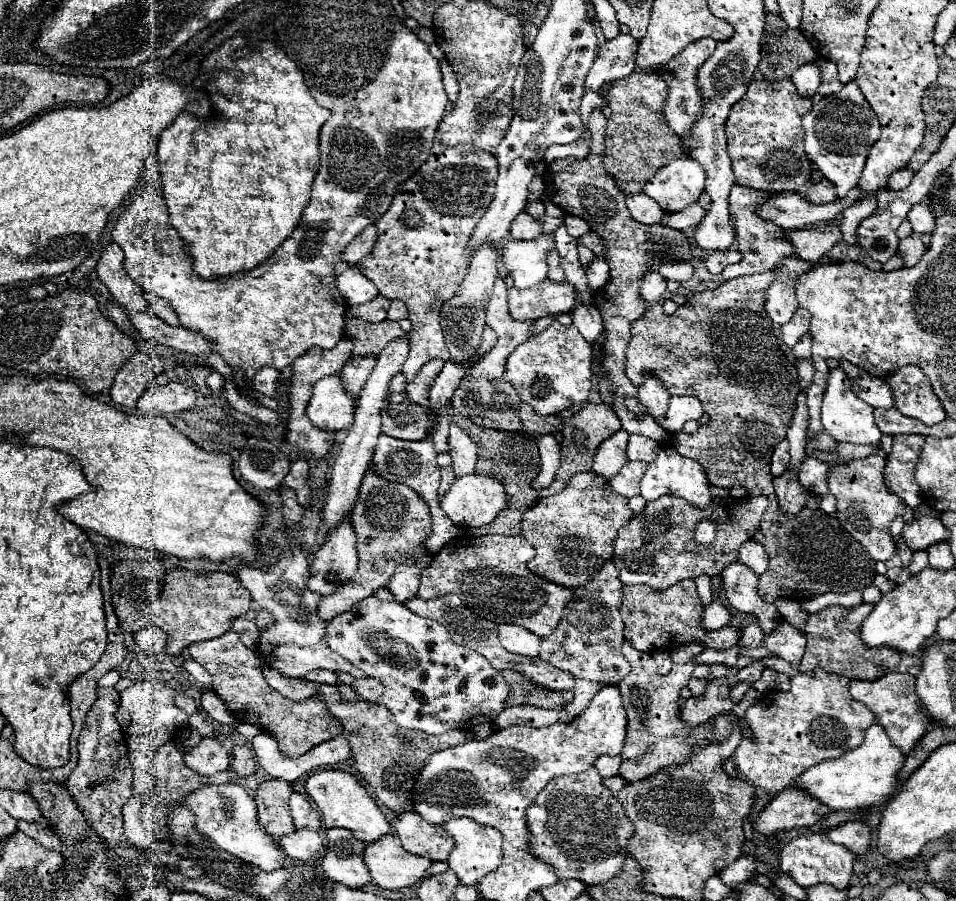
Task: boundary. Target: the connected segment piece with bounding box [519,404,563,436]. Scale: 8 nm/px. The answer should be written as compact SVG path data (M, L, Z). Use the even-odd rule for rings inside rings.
M521 404L519 416L521 416L521 422L527 430L525 436L529 436L529 434L537 434L537 436L539 434L553 434L553 430L563 428L563 422L557 416L541 416L535 410L531 410L531 406L527 406L527 404Z

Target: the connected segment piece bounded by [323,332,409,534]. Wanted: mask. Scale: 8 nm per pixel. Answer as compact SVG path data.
M405 332L403 338L395 338L395 342L391 342L391 346L387 346L387 350L381 350L381 354L377 356L377 364L367 378L367 386L363 386L363 394L359 394L355 422L349 428L347 438L335 450L335 462L333 462L333 472L331 472L331 480L329 480L329 494L327 494L327 500L323 506L325 534L335 532L335 528L351 514L351 510L359 498L359 486L361 486L363 474L365 474L369 460L373 456L377 436L381 434L381 410L387 400L389 380L401 372L403 362L407 360L407 354L409 354L409 332Z

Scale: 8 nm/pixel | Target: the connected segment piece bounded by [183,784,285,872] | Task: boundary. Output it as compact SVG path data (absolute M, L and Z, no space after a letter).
M223 784L223 786L203 786L183 798L183 802L197 816L197 830L213 840L221 850L227 850L247 864L257 866L263 872L279 870L285 866L285 854L277 842L271 842L257 822L255 800L247 794L243 786Z

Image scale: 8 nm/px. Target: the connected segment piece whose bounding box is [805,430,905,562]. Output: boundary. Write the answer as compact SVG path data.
M825 430L819 432L813 438L807 438L805 446L807 456L819 458L829 466L827 474L827 484L829 492L837 498L837 512L835 516L839 522L843 522L843 528L871 554L873 560L887 562L895 552L895 542L891 538L889 526L895 520L897 514L903 514L903 500L899 496L893 496L887 492L887 486L883 482L883 468L885 468L885 452L877 450L875 454L863 458L863 460L851 460L851 462L841 462L837 452L837 442L831 438Z

